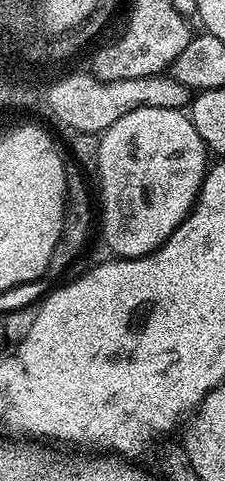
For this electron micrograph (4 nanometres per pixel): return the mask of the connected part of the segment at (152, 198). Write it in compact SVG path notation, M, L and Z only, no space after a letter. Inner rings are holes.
M151 107L132 109L132 113L126 114L125 117L120 117L120 121L116 121L116 125L112 125L107 131L101 132L99 141L99 163L96 170L96 177L102 182L102 215L100 211L100 223L102 219L102 235L106 238L107 245L114 250L111 252L113 252L115 256L124 259L139 259L162 246L164 241L168 241L168 237L186 220L186 215L198 200L198 190L201 189L202 179L208 170L206 155L208 156L206 142L200 137L200 133L196 133L196 125L192 125L190 116L185 110L152 109Z

